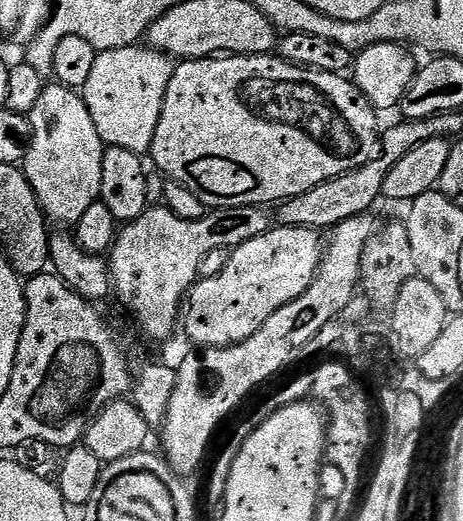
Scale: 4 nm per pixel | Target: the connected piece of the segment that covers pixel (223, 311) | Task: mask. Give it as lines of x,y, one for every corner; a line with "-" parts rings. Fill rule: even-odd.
276,225
261,236
253,236
240,242
230,251
223,271
215,278
199,278
185,299
185,309
181,314
181,330
195,341
196,347
236,346
238,342
249,340
273,312
285,304
301,297
311,286
321,265
321,234
304,226

